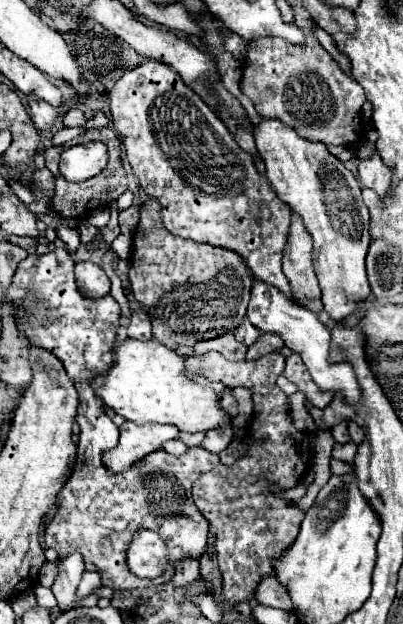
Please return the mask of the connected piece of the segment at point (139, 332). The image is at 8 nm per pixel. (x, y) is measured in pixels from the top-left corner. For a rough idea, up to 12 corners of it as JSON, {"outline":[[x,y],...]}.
{"outline":[[134,311],[128,337],[138,341],[152,339],[150,317]]}

